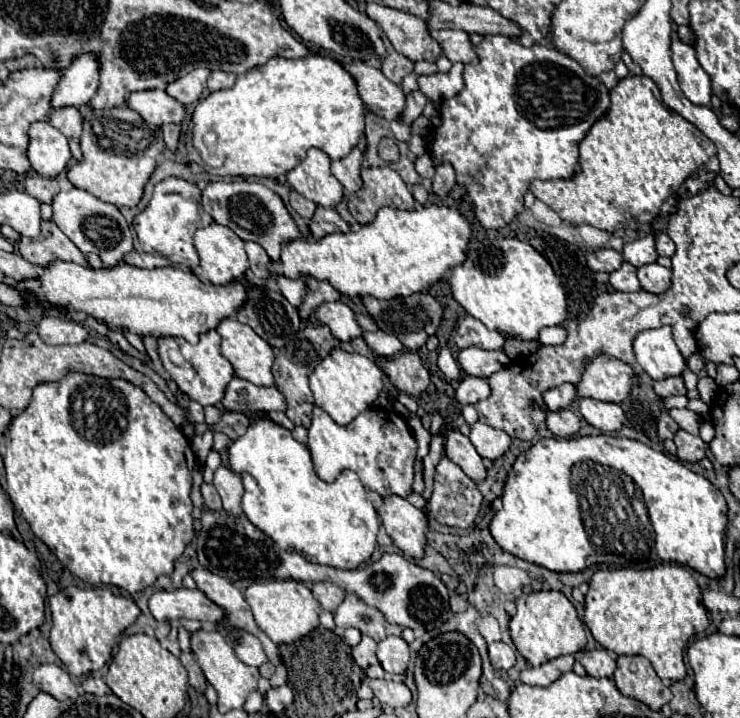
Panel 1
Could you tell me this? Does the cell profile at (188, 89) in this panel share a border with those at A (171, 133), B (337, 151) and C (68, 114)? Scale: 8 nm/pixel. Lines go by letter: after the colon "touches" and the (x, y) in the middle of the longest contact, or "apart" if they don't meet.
A: apart
B: touches (199, 99)
C: apart

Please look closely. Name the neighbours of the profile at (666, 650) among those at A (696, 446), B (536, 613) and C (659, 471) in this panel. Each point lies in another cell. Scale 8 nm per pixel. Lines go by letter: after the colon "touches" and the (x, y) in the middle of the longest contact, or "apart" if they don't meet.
A: apart
B: touches (584, 623)
C: touches (649, 566)

